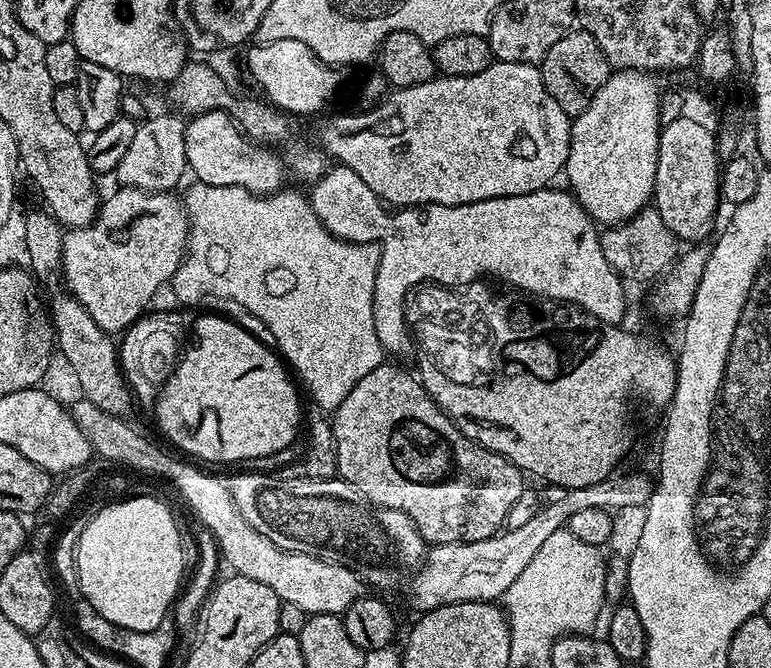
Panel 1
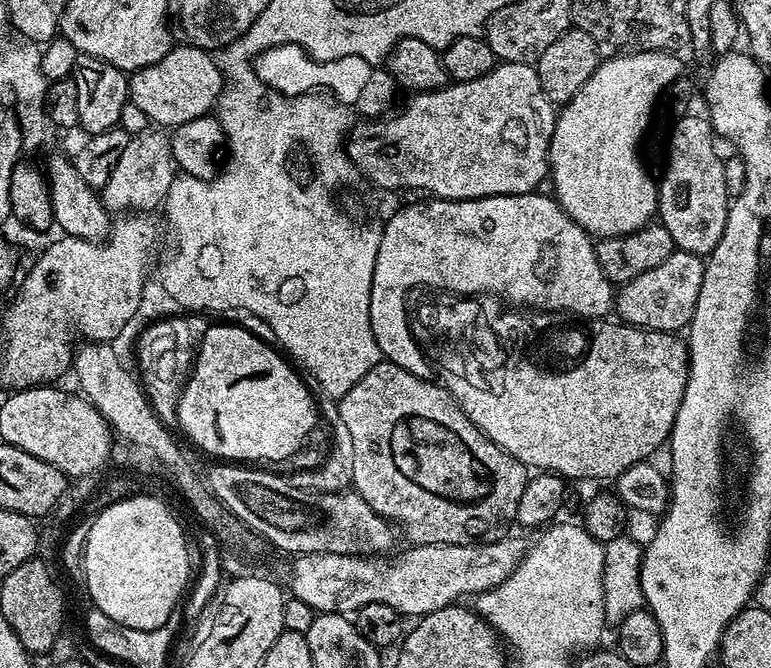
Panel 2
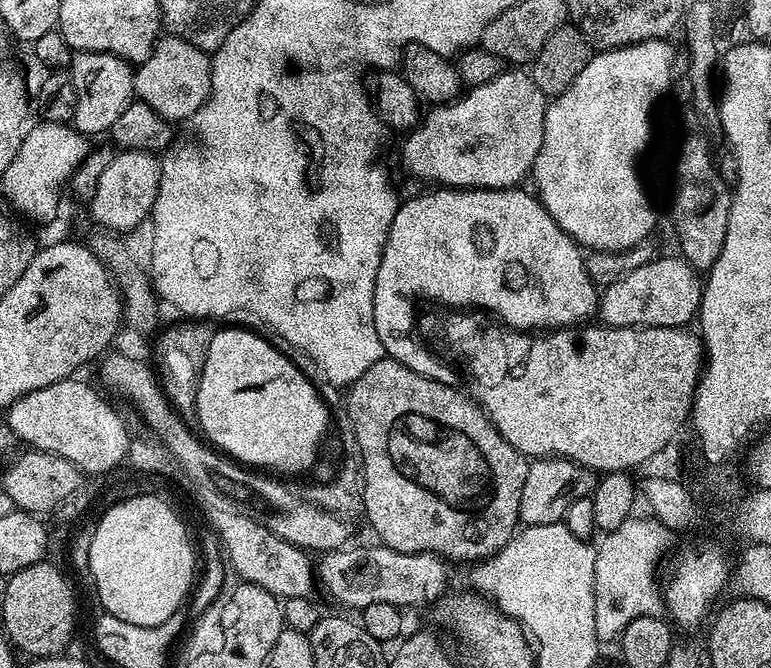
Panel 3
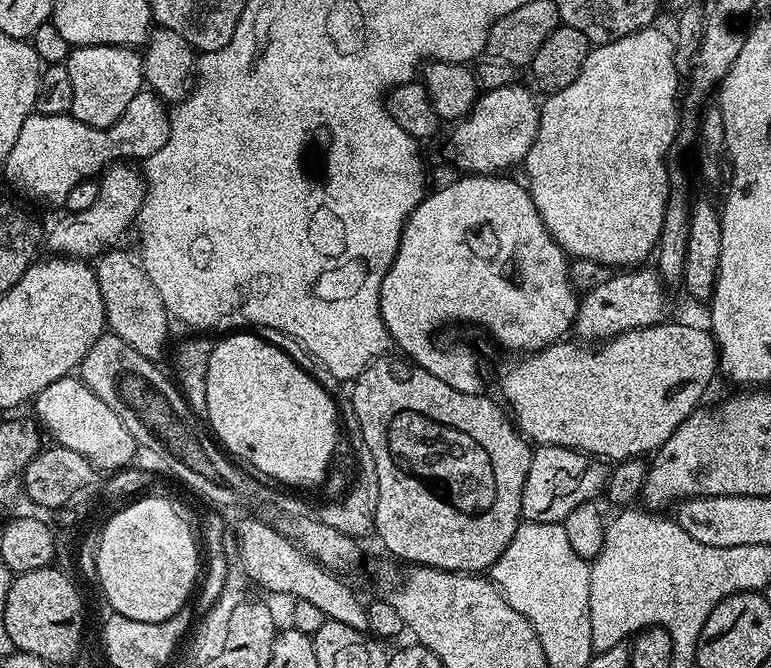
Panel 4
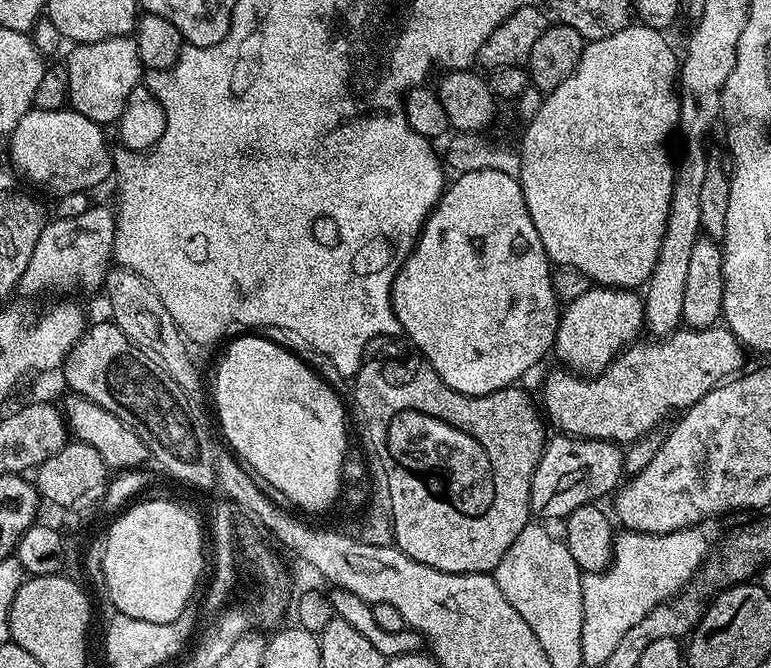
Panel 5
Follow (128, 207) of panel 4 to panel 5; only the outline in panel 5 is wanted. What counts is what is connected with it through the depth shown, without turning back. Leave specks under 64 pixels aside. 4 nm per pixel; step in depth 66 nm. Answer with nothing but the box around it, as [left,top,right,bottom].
[18,207,116,296]

